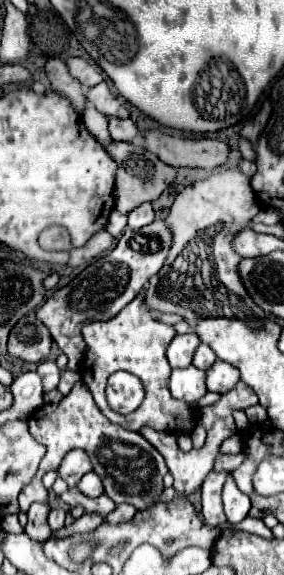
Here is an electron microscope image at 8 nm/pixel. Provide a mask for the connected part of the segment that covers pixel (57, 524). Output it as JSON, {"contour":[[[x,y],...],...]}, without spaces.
{"contour":[[[53,508],[49,512],[49,526],[51,526],[51,530],[61,528],[63,524],[65,524],[65,510],[63,508]]]}

